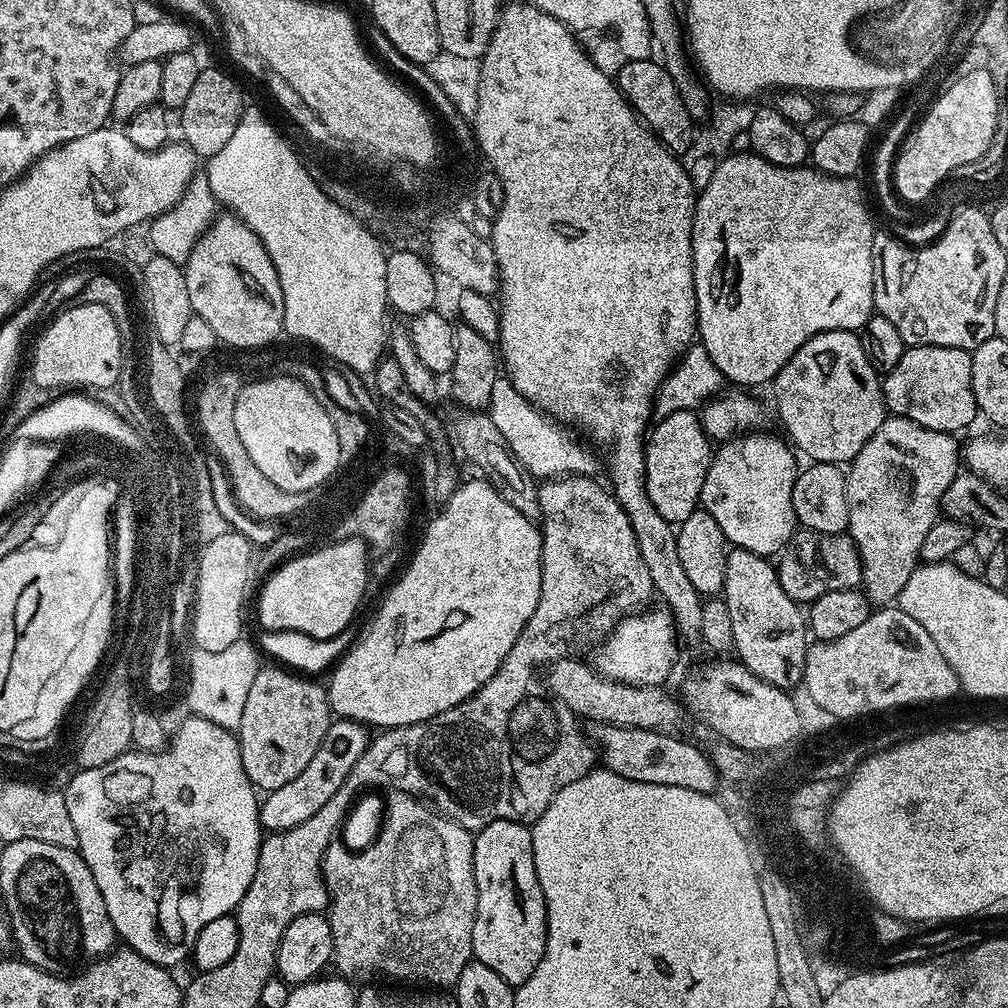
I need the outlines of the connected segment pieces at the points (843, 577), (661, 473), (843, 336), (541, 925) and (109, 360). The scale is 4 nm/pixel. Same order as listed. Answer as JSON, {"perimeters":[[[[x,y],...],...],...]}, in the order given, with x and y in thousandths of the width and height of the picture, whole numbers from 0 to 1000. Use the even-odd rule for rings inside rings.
{"perimeters":[[[[794,526],[773,553],[772,570],[776,585],[780,585],[785,595],[805,597],[823,585],[853,583],[856,562],[853,560],[852,546],[843,531],[817,532],[814,528]]],[[[673,407],[664,413],[654,414],[646,422],[639,442],[639,481],[645,498],[649,498],[649,506],[653,506],[653,510],[657,510],[657,514],[663,520],[673,522],[678,516],[685,514],[687,508],[691,507],[696,490],[696,478],[700,478],[707,451],[707,438],[698,430],[698,418],[689,408]]],[[[823,327],[805,333],[788,351],[788,355],[776,363],[768,378],[769,385],[770,409],[782,428],[781,436],[795,449],[798,447],[803,457],[811,460],[840,461],[849,453],[851,446],[867,435],[867,427],[871,427],[879,416],[874,370],[863,359],[856,336],[849,329]]],[[[495,813],[471,826],[468,854],[472,872],[472,910],[468,947],[503,976],[521,976],[538,954],[544,930],[544,904],[528,846],[528,823],[515,813]]],[[[95,304],[64,305],[40,333],[32,353],[30,373],[41,381],[67,381],[71,387],[107,387],[117,371],[118,341],[111,314]]]]}

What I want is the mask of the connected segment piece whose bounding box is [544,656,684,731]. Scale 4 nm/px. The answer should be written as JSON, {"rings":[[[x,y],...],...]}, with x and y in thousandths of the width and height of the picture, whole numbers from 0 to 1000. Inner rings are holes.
{"rings":[[[567,651],[560,652],[549,656],[543,662],[540,669],[541,682],[551,690],[553,694],[558,695],[568,707],[576,713],[589,714],[591,718],[609,718],[617,719],[620,722],[649,723],[652,725],[667,724],[675,714],[676,708],[679,708],[676,697],[671,695],[654,680],[625,680],[613,678],[610,675],[601,674],[596,671],[586,660],[579,660],[568,654]]]}

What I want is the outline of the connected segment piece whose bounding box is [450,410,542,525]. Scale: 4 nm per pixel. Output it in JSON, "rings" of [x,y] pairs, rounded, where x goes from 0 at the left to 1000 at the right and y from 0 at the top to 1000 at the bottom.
{"rings":[[[456,407],[446,421],[446,429],[452,432],[452,440],[456,448],[472,464],[480,468],[489,468],[492,473],[487,473],[486,479],[489,484],[496,487],[502,498],[506,499],[513,508],[518,510],[523,517],[533,521],[538,518],[538,506],[535,493],[535,483],[529,479],[530,473],[512,457],[512,453],[504,444],[502,435],[494,423],[485,415],[480,407]]]}

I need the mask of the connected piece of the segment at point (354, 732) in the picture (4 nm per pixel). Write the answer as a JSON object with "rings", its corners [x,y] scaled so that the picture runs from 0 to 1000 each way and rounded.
{"rings":[[[330,713],[325,719],[323,728],[312,744],[312,752],[308,752],[304,764],[292,772],[292,776],[284,776],[284,780],[276,780],[276,784],[265,787],[258,794],[258,819],[263,826],[283,825],[296,815],[304,815],[304,812],[311,810],[323,796],[327,796],[327,791],[331,789],[331,784],[339,780],[339,776],[347,768],[351,756],[359,752],[359,748],[365,743],[367,737],[366,723],[357,718],[354,714]]]}

